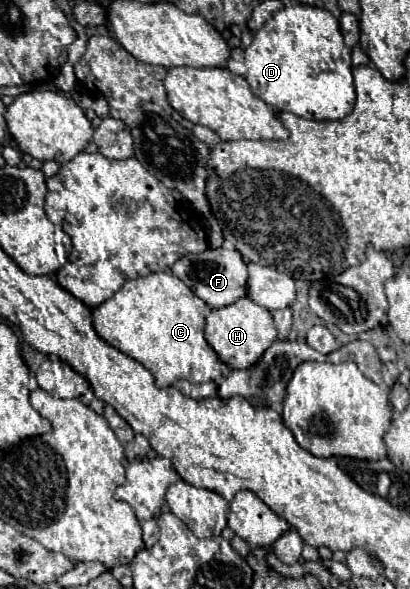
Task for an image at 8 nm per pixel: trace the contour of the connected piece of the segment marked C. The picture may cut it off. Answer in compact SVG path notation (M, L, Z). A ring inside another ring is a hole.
M150 273L148 277L126 281L114 297L98 305L92 311L92 323L100 339L116 347L118 351L126 353L128 357L136 359L138 363L142 363L154 375L158 387L170 387L178 379L186 379L192 383L218 381L226 373L228 367L220 361L216 351L204 339L204 323L206 323L208 311L210 307L200 297L196 297L176 275Z

